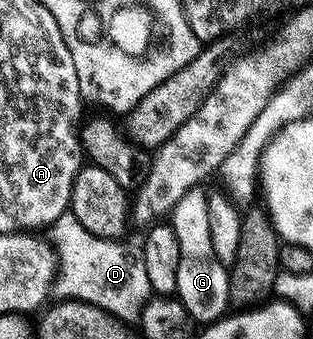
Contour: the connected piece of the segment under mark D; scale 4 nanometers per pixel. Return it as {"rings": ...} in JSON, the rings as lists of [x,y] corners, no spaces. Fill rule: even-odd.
{"rings":[[[71,212],[58,216],[52,222],[50,233],[50,245],[56,251],[56,279],[51,293],[60,300],[94,304],[121,322],[139,323],[140,313],[153,297],[143,253],[139,249],[131,250],[127,241],[99,238],[94,232],[86,232]]]}

